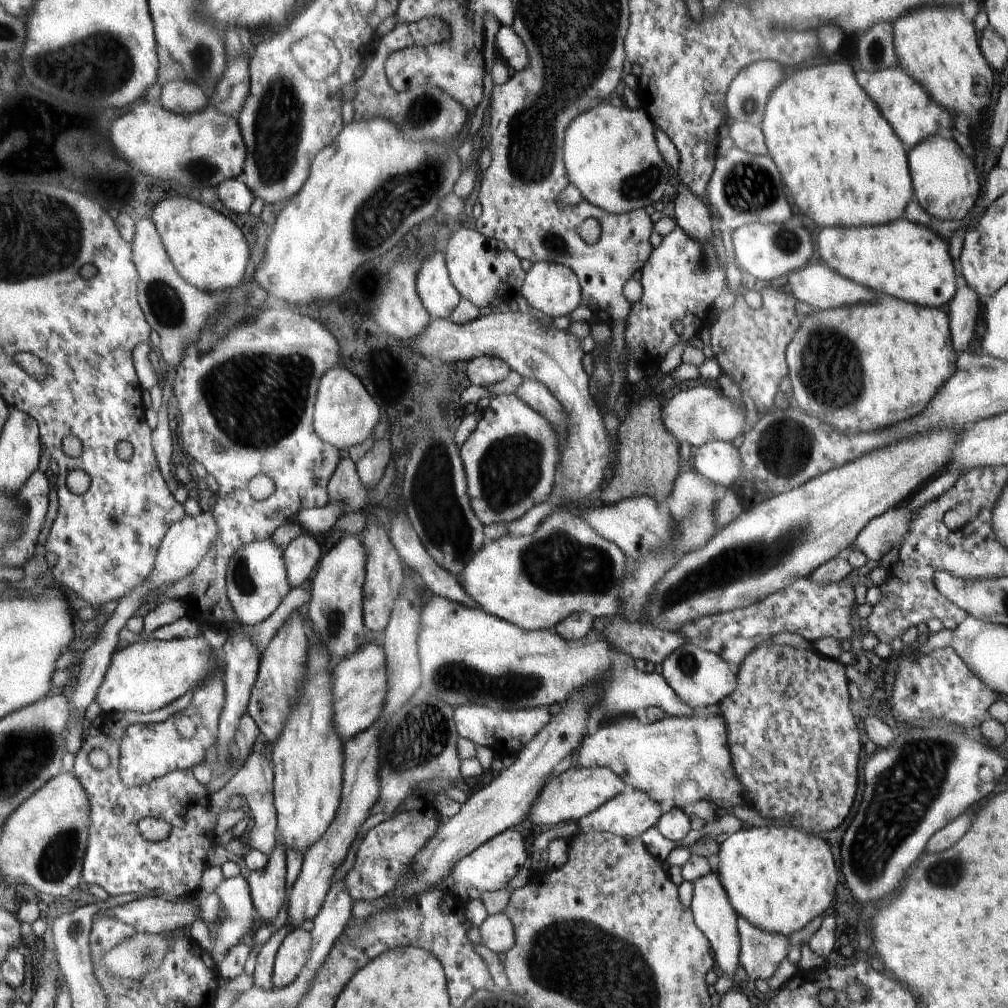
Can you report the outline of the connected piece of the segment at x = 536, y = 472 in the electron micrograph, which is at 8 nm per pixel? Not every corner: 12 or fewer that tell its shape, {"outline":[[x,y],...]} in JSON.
{"outline":[[496,395],[459,448],[477,519],[509,525],[553,494],[558,434]]}

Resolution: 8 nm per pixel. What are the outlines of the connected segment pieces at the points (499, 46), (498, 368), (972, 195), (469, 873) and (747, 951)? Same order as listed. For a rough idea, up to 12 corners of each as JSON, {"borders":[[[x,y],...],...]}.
{"borders":[[[500,25],[493,44],[512,72],[529,65],[512,27]],[[492,355],[468,361],[471,384],[485,387],[502,382],[508,364]],[[937,133],[908,152],[914,198],[942,221],[981,194],[972,160]],[[506,829],[453,866],[447,886],[468,902],[468,888],[506,889],[528,854]],[[737,916],[739,962],[751,982],[774,976],[789,938]]]}

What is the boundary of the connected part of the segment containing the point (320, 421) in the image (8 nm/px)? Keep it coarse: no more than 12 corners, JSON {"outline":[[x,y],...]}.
{"outline":[[334,367],[317,390],[313,426],[341,453],[366,440],[376,402]]}

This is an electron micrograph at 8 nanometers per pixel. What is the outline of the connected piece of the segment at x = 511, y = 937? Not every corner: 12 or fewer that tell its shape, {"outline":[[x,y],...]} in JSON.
{"outline":[[506,913],[488,915],[479,929],[484,946],[508,953],[517,942]]}

